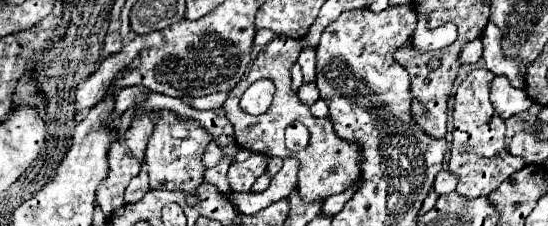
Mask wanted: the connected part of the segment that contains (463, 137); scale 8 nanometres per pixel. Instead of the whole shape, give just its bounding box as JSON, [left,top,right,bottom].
[449,68,525,200]

